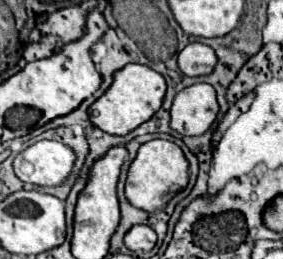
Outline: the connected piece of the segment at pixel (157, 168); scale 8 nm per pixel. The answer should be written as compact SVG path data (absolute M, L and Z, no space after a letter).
M161 138L149 140L141 144L135 160L129 166L127 182L125 182L125 196L135 208L141 208L145 212L155 212L163 208L165 202L171 200L181 188L185 188L187 180L189 180L189 164L183 150L169 140L161 140Z

